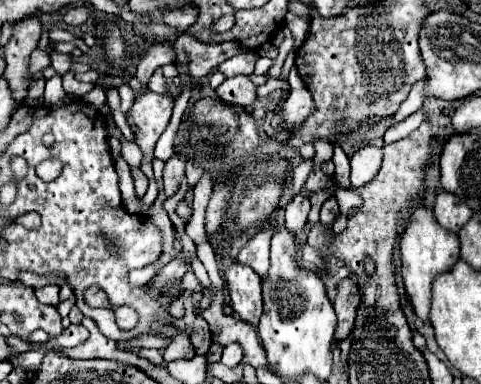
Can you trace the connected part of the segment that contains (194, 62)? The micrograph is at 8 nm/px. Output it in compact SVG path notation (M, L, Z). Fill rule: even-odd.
M183 34L173 43L177 63L181 63L189 77L201 79L207 73L211 73L219 63L225 59L243 53L243 45L232 41L219 43L219 45L207 45L207 42L201 42L197 38Z

